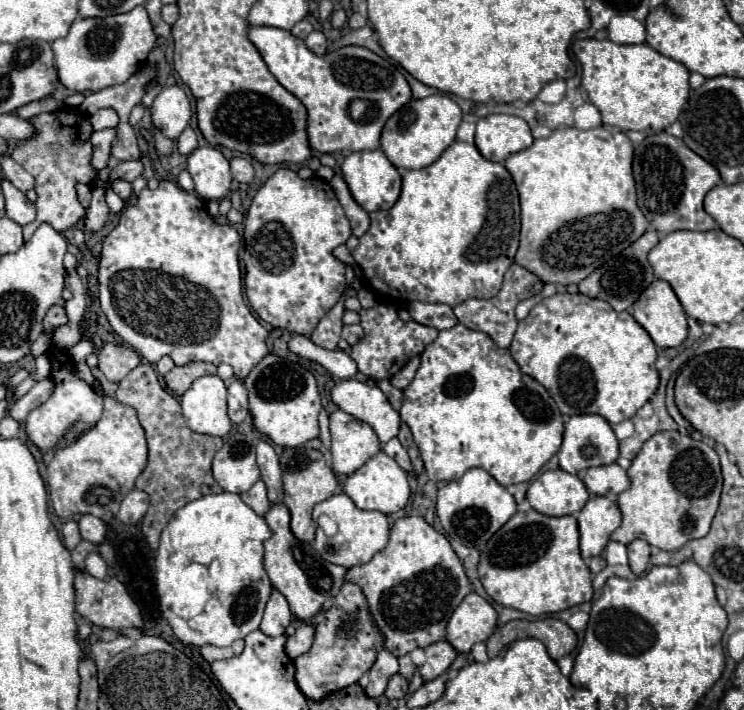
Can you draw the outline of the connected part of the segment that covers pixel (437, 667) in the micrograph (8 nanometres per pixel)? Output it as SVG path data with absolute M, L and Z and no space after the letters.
M441 639L441 641L429 645L425 649L425 655L427 655L427 661L425 661L425 665L419 671L421 671L425 681L433 681L435 677L443 675L449 669L449 665L457 657L457 651L453 649L453 645L449 641Z

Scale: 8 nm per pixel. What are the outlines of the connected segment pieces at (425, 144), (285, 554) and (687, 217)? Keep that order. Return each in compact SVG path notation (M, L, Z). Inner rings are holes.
M443 93L413 99L387 119L381 133L381 149L397 169L423 169L437 161L439 155L455 141L461 117L461 107Z
M285 503L271 505L271 509L263 517L273 531L273 535L263 543L265 545L265 571L273 587L279 589L287 597L291 605L291 613L303 621L309 621L321 609L327 597L335 597L339 593L341 585L345 583L343 575L347 569L333 563L321 565L317 561L317 553L313 553L309 545L299 545L299 541L291 533L291 527L289 527L291 513L285 507Z
M665 131L647 135L645 141L635 147L633 175L637 183L639 209L657 231L671 233L679 229L691 229L691 231L715 229L713 217L707 215L703 209L703 197L707 195L709 189L713 189L721 181L719 171L711 163L701 159L697 153L693 153L683 143L683 139L671 137Z

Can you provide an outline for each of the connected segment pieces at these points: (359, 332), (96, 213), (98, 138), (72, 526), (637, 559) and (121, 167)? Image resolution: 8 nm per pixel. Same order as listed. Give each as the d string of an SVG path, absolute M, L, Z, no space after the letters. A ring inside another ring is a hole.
M345 325L341 337L343 337L349 345L357 345L359 339L363 337L363 329L361 329L361 325Z
M93 189L93 197L91 197L89 209L85 213L85 231L89 231L89 233L101 231L107 217L109 217L109 207L105 203L105 191Z
M103 129L103 131L93 133L93 137L91 137L91 143L93 143L93 167L97 171L105 169L105 165L109 161L113 139L115 139L115 129Z
M67 521L63 525L63 545L73 551L73 545L77 545L81 541L81 535L79 535L79 529L77 529L77 523L75 521Z
M635 539L627 545L629 549L629 567L635 575L641 575L647 569L649 555L651 555L651 545L643 539Z
M131 159L131 161L121 161L109 175L109 183L113 179L125 179L125 181L135 181L137 177L143 175L143 163L141 159Z

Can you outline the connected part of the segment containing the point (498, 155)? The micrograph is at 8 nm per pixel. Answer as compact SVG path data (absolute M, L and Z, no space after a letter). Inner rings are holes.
M487 115L477 121L475 147L489 161L503 163L507 155L527 149L533 143L525 119L513 115Z

